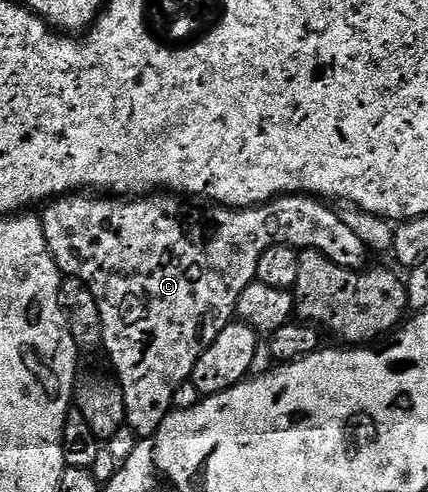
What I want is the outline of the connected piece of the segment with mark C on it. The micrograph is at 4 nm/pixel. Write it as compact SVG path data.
M72 193L50 200L42 208L44 211L41 211L45 241L53 261L64 276L80 279L93 293L93 297L97 301L97 309L101 309L102 350L107 351L108 357L111 358L111 363L115 366L116 371L114 374L124 391L125 409L127 410L126 426L134 429L136 435L140 437L157 433L161 421L165 421L165 417L173 410L173 393L177 393L177 389L181 389L181 385L190 380L201 353L205 353L205 349L209 349L209 345L213 345L213 341L217 341L217 333L221 333L221 329L225 329L225 325L236 318L237 301L243 290L251 283L256 282L257 261L261 261L261 253L265 253L265 249L269 249L274 243L287 243L298 252L316 251L321 253L325 257L329 257L329 261L333 261L337 266L347 267L351 271L368 266L369 252L365 241L361 241L361 237L356 237L350 231L349 225L345 225L345 221L339 219L339 211L336 208L331 208L334 206L310 195L280 195L277 199L260 203L258 207L244 207L242 209L211 205L208 206L208 211L183 211L182 201L184 202L175 193L147 193L142 197L128 198L126 201L119 197L100 197L95 193Z

